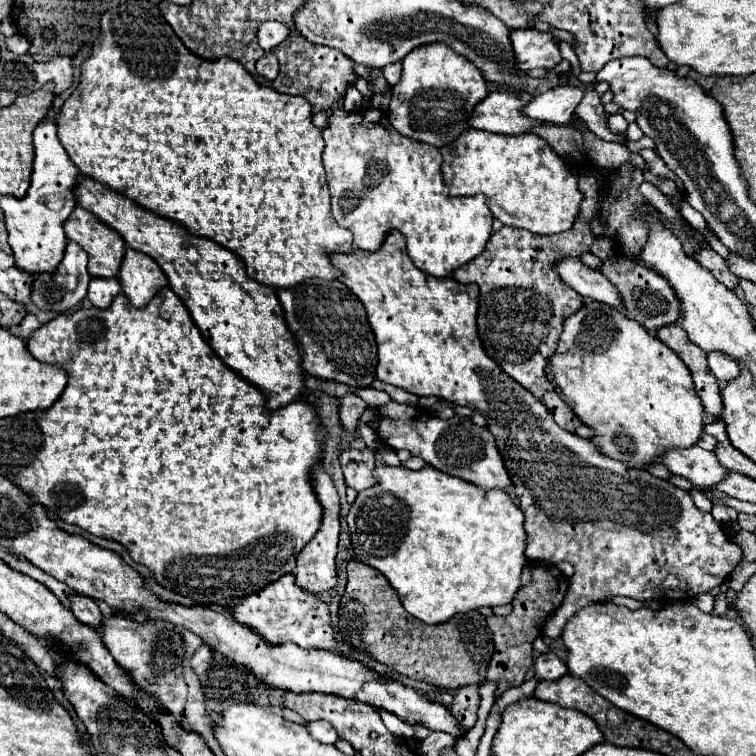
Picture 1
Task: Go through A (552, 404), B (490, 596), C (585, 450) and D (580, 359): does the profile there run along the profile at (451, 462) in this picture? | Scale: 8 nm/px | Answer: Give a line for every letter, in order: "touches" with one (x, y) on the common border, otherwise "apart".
A: apart
B: touches (465, 479)
C: touches (502, 454)
D: apart

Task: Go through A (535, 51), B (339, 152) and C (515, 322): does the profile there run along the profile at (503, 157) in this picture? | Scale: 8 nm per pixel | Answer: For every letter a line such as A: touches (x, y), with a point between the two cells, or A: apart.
A: apart
B: touches (462, 196)
C: touches (562, 231)

